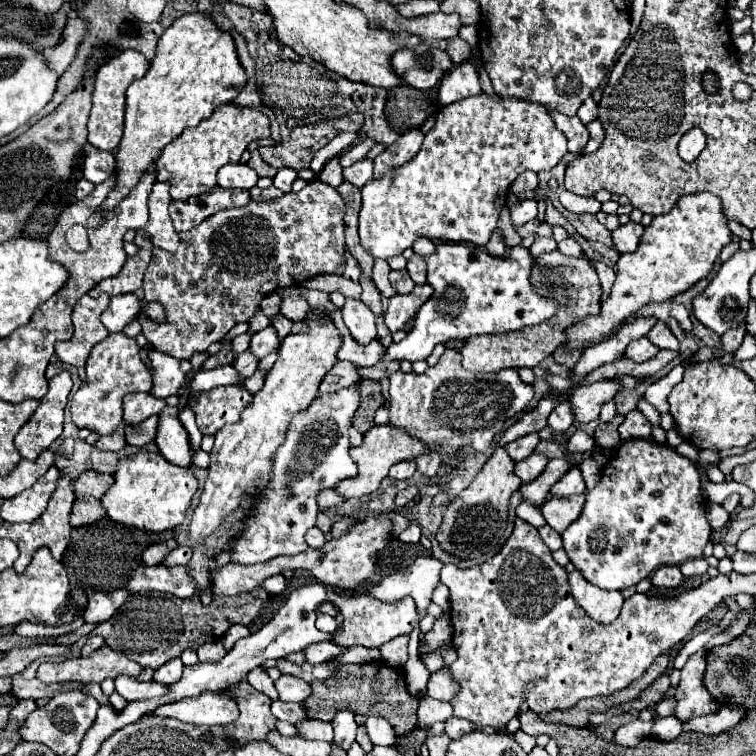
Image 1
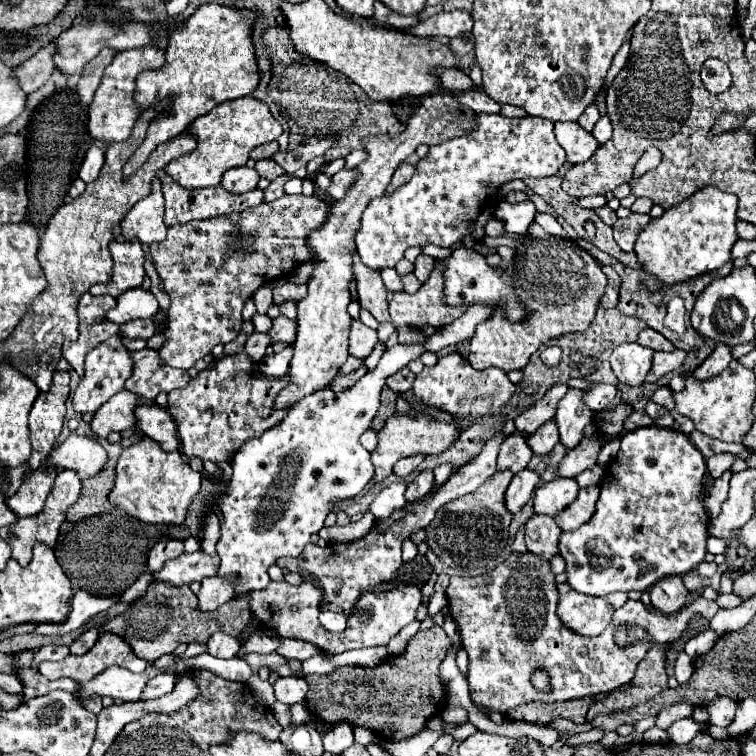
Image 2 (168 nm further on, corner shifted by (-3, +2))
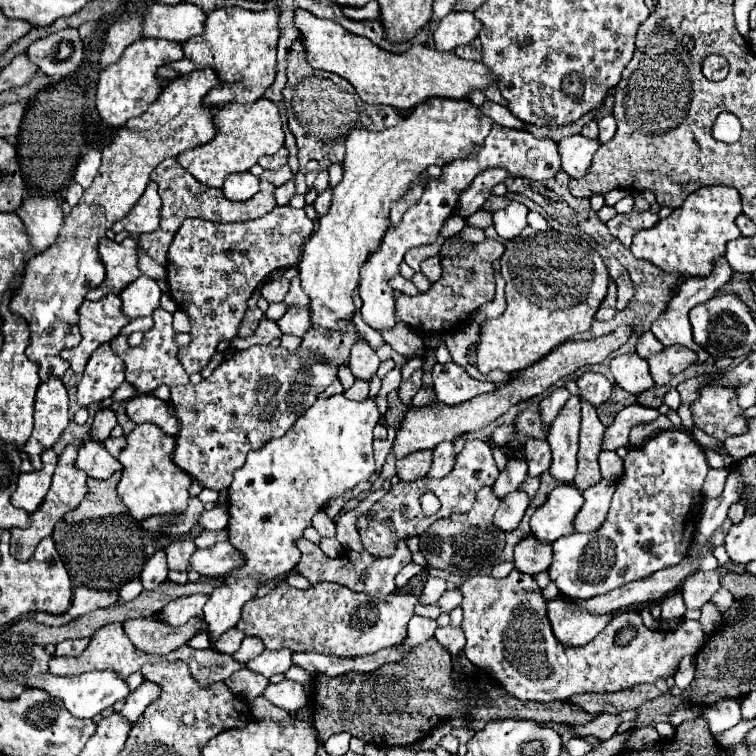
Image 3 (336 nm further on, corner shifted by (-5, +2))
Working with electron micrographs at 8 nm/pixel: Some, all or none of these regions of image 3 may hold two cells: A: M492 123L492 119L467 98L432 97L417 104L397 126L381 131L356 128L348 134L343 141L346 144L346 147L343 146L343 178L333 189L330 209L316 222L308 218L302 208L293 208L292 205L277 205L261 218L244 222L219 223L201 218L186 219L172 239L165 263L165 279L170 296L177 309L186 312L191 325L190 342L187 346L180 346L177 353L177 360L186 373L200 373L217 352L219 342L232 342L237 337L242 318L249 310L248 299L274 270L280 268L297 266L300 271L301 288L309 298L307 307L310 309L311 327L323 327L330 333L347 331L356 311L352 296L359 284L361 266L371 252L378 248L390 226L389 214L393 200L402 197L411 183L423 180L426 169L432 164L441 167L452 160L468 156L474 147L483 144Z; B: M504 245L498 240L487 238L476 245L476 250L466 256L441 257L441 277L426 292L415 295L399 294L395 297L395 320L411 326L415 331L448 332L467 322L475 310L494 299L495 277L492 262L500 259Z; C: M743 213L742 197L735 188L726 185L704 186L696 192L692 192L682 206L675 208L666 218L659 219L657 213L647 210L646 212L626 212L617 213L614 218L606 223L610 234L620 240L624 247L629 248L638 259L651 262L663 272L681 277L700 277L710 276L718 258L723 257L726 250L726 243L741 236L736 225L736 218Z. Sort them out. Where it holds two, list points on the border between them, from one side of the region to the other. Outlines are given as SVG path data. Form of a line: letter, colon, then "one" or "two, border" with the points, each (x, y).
A: two, border (316, 222), (314, 230), (302, 244), (297, 265)
B: one
C: two, border (658, 218), (650, 227), (640, 229), (632, 237), (629, 248)

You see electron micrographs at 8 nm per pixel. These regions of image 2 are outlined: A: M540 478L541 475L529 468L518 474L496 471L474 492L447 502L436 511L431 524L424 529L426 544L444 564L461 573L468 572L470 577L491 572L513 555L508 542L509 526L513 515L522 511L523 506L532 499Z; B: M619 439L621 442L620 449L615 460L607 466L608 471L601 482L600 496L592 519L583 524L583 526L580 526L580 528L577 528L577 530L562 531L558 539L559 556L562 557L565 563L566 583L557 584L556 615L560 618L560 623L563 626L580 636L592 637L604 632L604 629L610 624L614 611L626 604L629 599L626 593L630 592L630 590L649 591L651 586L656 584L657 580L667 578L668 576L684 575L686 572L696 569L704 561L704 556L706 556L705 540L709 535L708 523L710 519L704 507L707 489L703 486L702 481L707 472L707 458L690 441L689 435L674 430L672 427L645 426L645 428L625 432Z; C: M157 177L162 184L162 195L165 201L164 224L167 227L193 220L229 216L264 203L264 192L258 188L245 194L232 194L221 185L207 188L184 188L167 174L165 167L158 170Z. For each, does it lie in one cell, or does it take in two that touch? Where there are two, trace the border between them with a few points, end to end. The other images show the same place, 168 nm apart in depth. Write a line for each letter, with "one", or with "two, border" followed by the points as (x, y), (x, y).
A: two, border (513, 474), (504, 492), (503, 502), (513, 514)
B: two, border (567, 582), (574, 590), (585, 595), (603, 596), (614, 591), (626, 592)
C: one

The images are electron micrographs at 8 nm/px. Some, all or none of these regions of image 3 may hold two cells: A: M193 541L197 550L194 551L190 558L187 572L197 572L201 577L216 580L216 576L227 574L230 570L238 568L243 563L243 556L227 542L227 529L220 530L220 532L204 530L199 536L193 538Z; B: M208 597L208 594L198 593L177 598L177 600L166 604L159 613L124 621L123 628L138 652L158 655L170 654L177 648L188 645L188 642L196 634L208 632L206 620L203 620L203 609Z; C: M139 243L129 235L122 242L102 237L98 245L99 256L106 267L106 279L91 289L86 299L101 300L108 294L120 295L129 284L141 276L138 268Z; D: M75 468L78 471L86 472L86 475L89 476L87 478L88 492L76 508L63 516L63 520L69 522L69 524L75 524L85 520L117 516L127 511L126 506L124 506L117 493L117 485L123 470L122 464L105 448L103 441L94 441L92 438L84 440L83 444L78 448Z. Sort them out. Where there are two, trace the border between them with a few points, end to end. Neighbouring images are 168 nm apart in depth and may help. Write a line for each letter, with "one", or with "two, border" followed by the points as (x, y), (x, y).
A: two, border (226, 541), (217, 541), (208, 547), (197, 549)
B: two, border (158, 613), (157, 615), (161, 619), (175, 626), (182, 625), (193, 616), (202, 617)
C: one
D: two, border (120, 471), (116, 470), (105, 479), (89, 477)

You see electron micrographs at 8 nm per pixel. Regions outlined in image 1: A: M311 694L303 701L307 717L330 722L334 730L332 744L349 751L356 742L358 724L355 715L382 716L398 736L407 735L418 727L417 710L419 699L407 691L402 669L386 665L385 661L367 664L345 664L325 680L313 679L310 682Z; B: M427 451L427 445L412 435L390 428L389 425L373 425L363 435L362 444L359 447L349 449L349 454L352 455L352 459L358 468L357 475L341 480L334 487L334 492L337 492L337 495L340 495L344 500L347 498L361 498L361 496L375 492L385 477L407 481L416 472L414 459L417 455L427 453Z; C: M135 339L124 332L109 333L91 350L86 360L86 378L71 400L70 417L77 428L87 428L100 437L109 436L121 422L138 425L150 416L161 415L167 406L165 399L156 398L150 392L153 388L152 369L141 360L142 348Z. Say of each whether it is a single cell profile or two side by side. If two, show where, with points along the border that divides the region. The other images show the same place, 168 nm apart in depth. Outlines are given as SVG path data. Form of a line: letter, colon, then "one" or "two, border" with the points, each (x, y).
A: two, border (355, 714), (350, 709), (340, 709), (333, 716), (330, 723)
B: two, border (413, 460), (402, 459), (397, 461), (388, 470), (388, 476)
C: two, border (149, 391), (131, 392), (123, 399), (122, 418), (124, 420)

